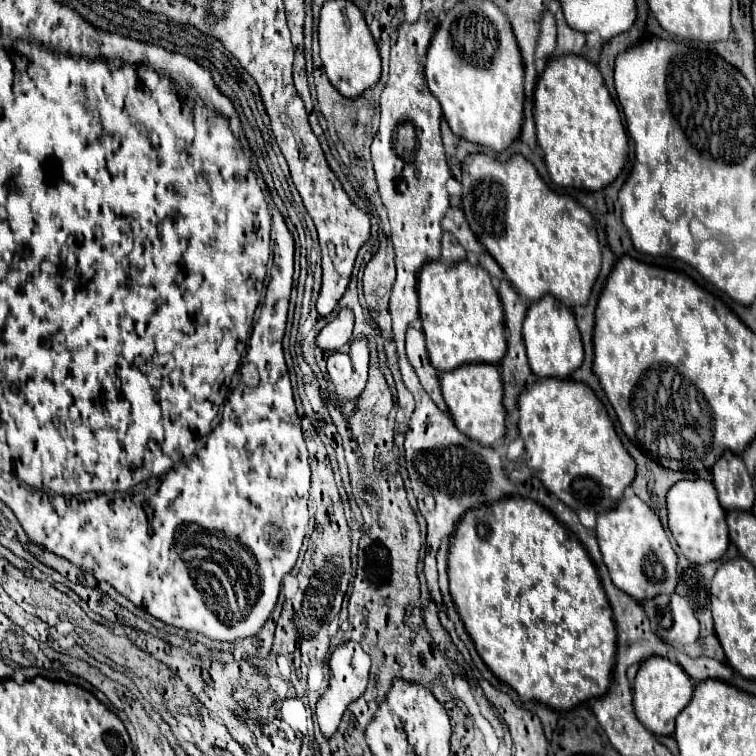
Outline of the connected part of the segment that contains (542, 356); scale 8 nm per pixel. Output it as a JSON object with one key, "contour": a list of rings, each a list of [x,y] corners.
{"contour":[[[545,294],[539,302],[529,306],[523,322],[523,340],[531,370],[539,378],[569,378],[583,362],[583,344],[575,316],[571,308],[557,302],[551,294]]]}

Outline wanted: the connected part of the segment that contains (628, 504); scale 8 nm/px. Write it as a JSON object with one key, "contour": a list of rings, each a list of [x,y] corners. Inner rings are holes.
{"contour":[[[623,498],[617,502],[617,506],[597,514],[595,534],[603,562],[619,590],[635,600],[673,592],[677,584],[677,554],[667,540],[659,516],[641,498]]]}

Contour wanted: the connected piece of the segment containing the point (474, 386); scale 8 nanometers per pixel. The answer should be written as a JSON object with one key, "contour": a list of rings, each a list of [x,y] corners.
{"contour":[[[463,364],[451,372],[441,372],[441,392],[445,398],[445,404],[449,408],[449,414],[455,422],[455,426],[475,442],[481,442],[485,446],[497,444],[505,436],[505,408],[501,404],[503,398],[503,382],[499,368],[495,364]]]}

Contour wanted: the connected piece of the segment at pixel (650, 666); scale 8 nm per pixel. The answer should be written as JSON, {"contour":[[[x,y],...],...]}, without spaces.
{"contour":[[[651,656],[647,658],[633,682],[633,702],[635,702],[635,714],[639,722],[651,730],[653,734],[673,734],[675,730],[675,718],[677,714],[687,706],[693,694],[693,680],[683,672],[681,666],[671,662],[669,658]]]}

